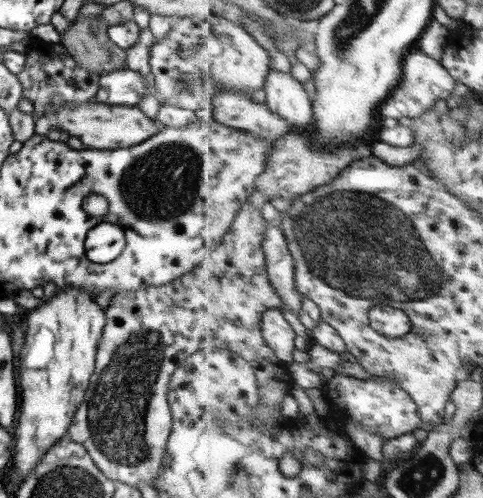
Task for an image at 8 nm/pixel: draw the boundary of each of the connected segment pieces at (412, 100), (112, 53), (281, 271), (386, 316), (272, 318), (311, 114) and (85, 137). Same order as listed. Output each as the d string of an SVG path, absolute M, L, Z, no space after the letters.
M412 50L408 55L407 73L404 74L404 81L394 94L389 96L384 105L384 118L400 118L406 121L407 118L420 118L430 109L436 106L440 100L448 100L456 90L456 78L443 64L443 61L436 60L422 50Z
M77 15L70 23L60 43L82 69L100 76L127 69L126 51L109 39L106 19Z
M268 223L267 240L264 246L267 254L267 268L269 269L272 285L278 289L280 297L286 307L300 316L304 309L302 293L296 288L296 261L290 248L287 235L283 227L277 223Z
M376 306L371 311L371 325L390 338L403 338L412 332L413 321L404 310L394 306Z
M274 308L263 320L264 338L268 346L276 350L278 356L292 363L296 353L296 330L286 320L286 314L280 308Z
M271 71L266 82L267 105L293 126L302 130L313 126L315 122L315 105L306 92L306 86L296 80L291 73Z
M91 99L84 104L61 104L50 106L45 114L35 119L35 134L45 135L50 130L64 130L70 136L76 136L85 148L98 150L124 149L142 144L148 138L159 133L160 122L150 119L135 105L110 105Z

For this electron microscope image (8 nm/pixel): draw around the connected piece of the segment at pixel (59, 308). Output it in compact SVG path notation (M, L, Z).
M70 287L70 289L58 289L52 299L44 300L41 306L28 311L26 322L28 322L26 342L19 355L22 407L14 432L16 444L14 444L14 453L11 458L11 465L22 481L30 476L48 449L56 444L59 438L67 436L69 426L76 415L76 409L84 401L89 387L89 378L95 369L98 341L102 337L106 324L106 310L100 308L100 305L96 303L96 297L88 295L86 290Z

